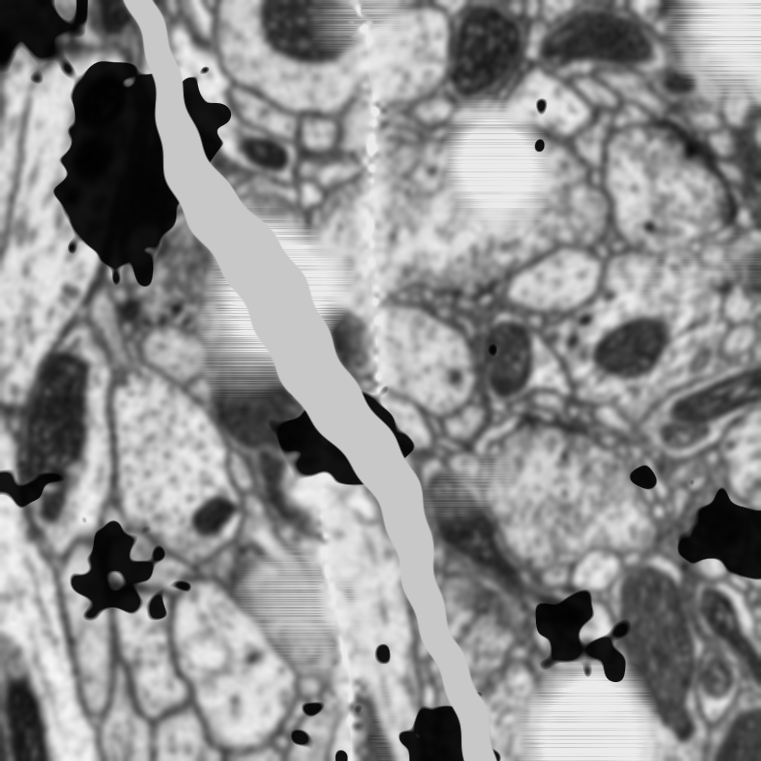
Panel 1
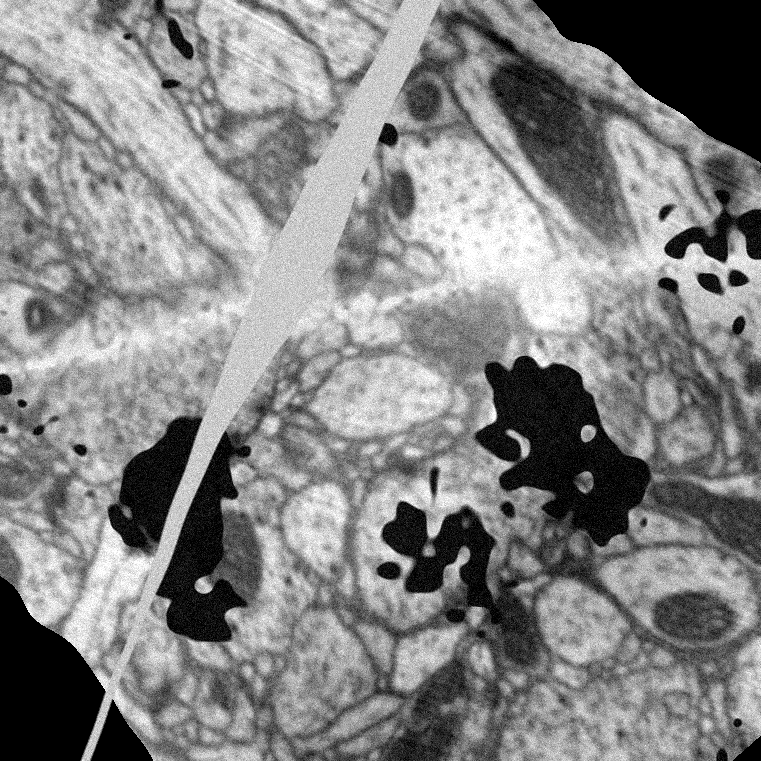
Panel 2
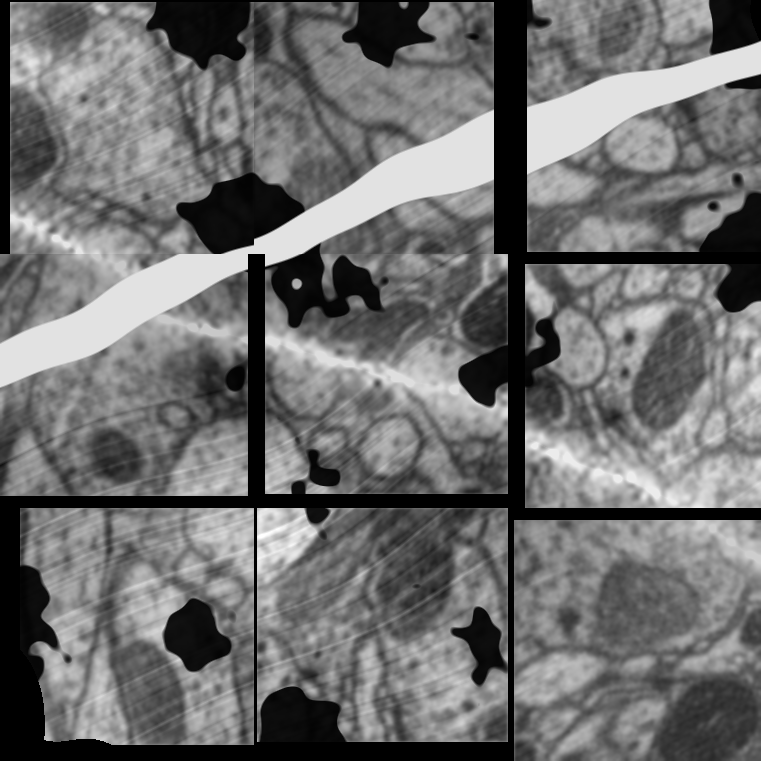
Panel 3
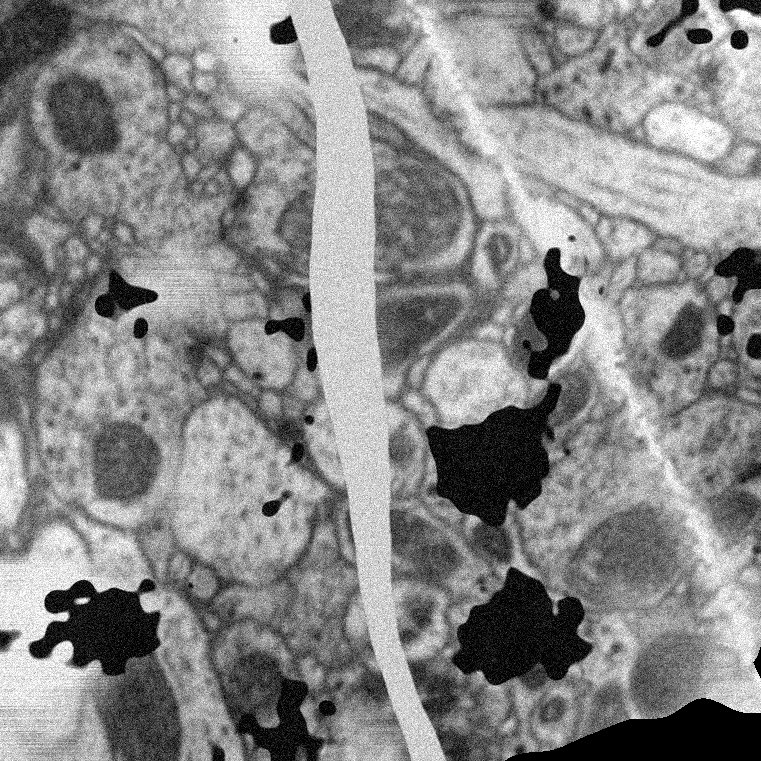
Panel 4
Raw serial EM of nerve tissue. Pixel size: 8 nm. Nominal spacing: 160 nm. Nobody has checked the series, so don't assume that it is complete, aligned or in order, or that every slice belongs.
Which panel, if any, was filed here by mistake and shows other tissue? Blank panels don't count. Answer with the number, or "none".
none

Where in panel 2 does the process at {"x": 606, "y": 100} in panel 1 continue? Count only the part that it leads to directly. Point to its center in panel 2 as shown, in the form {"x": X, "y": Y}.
{"x": 377, "y": 707}

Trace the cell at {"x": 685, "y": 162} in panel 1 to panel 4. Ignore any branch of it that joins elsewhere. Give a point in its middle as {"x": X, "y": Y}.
{"x": 651, "y": 267}

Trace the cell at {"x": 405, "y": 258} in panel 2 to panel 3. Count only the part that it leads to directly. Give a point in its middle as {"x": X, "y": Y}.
{"x": 331, "y": 444}

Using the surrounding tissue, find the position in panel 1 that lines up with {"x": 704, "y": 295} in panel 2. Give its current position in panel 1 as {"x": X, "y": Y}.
{"x": 63, "y": 289}

